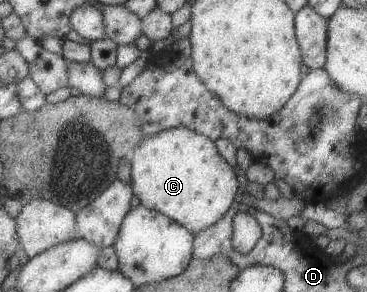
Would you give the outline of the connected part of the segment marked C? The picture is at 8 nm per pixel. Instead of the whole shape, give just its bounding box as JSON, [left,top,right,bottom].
[129,126,239,234]

